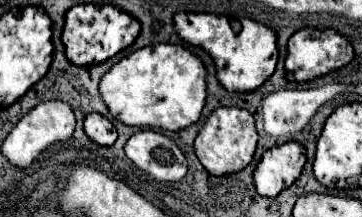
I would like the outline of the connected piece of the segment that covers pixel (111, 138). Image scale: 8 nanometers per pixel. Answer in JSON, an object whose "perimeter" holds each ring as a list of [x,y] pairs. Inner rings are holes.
{"perimeter":[[[101,114],[85,116],[85,134],[101,146],[111,146],[117,140],[117,128],[113,126],[111,120],[107,120]]]}

